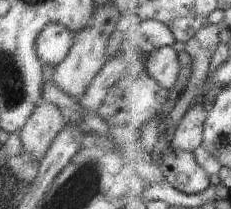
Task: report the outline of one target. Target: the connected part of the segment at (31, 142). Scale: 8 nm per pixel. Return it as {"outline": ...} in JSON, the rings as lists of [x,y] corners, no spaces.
{"outline":[[[45,101],[37,106],[19,132],[22,151],[36,162],[41,161],[66,123],[67,119],[55,104]]]}

